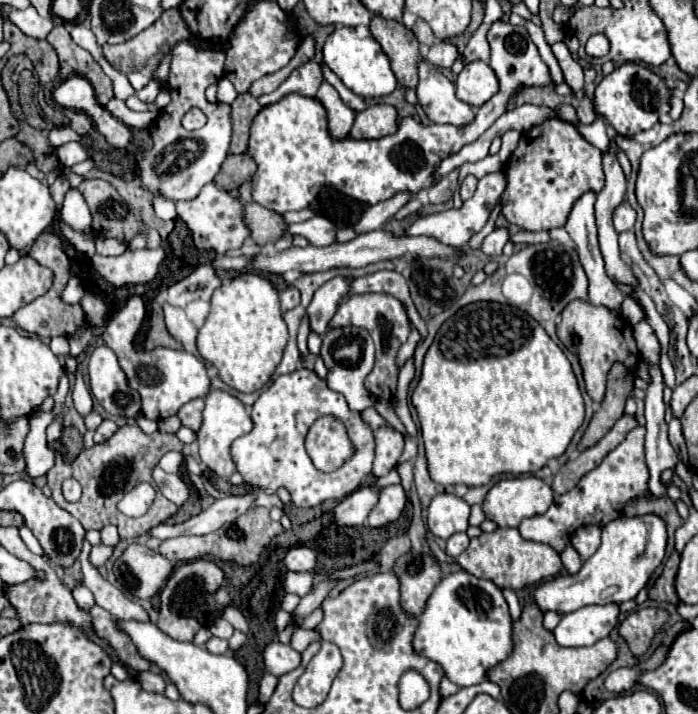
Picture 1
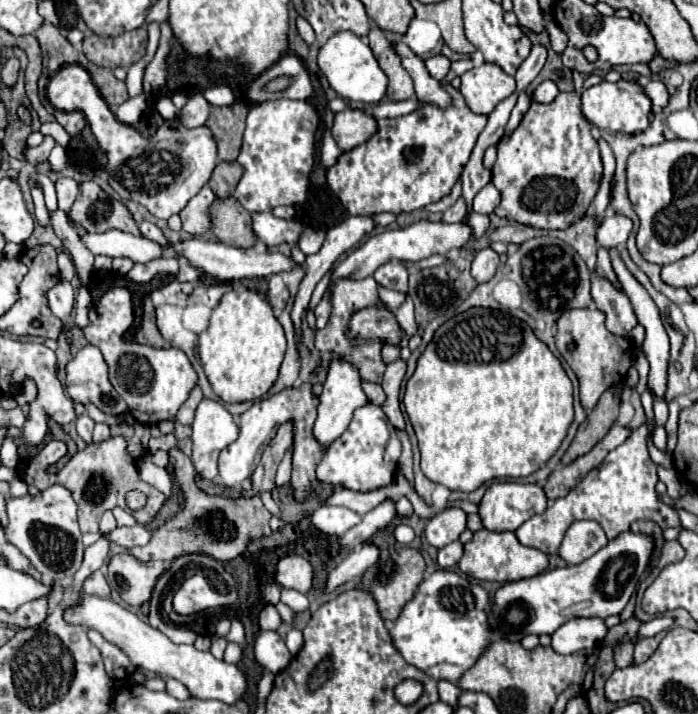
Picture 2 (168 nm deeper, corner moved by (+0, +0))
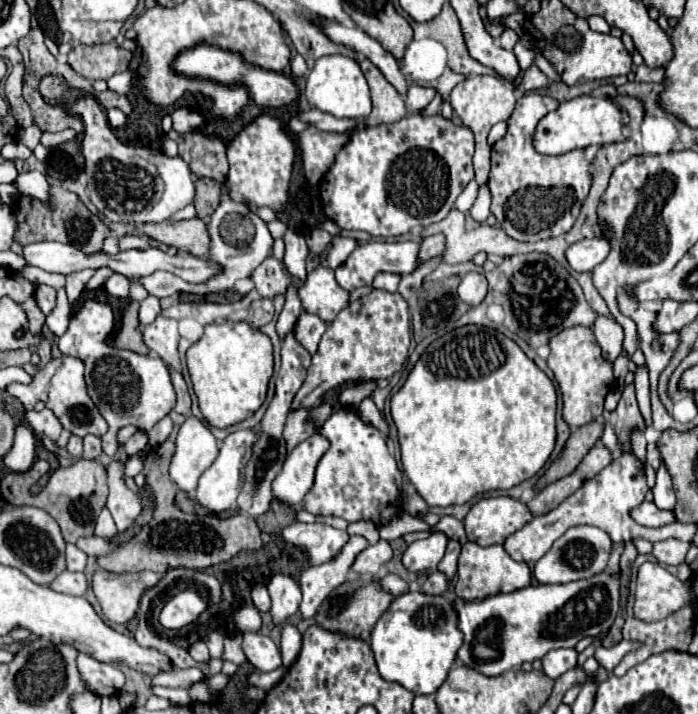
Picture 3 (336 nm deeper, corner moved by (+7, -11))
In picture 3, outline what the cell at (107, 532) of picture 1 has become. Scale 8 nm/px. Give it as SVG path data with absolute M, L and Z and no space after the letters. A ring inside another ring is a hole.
M105 507L103 511L101 511L101 515L99 515L99 519L97 519L97 527L95 527L95 535L99 535L99 537L113 537L117 533L117 527L115 527L115 521L113 521L113 517L111 517L111 513L109 513L109 509Z

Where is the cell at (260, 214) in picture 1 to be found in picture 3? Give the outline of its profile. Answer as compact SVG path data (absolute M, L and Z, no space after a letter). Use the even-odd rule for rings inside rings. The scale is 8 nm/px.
M201 219L189 221L165 221L165 223L143 223L137 225L137 231L149 239L155 239L165 245L173 245L191 255L203 257L209 249L207 223Z

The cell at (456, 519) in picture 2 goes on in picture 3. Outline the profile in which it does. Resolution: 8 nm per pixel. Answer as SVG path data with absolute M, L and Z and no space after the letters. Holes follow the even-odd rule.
M441 531L431 533L427 539L415 541L405 549L403 559L401 559L403 567L407 571L415 571L415 573L437 569L439 561L445 555L445 547L447 547L445 533L441 533Z

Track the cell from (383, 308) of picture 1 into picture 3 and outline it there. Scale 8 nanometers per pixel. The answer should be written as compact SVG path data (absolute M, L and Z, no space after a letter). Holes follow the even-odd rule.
M317 265L307 273L307 279L295 279L297 293L303 311L319 315L323 321L331 323L341 309L349 305L349 293L341 289L333 277L333 269Z

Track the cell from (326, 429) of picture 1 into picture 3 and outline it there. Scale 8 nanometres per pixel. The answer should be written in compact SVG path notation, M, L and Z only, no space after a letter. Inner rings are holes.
M341 407L335 411L319 429L317 429L327 441L329 449L317 463L315 471L315 485L303 499L303 509L313 515L325 515L325 517L343 517L345 521L373 521L375 525L387 525L399 511L401 511L401 471L397 469L397 463L393 455L387 449L387 443L383 435L369 423L365 423L357 411Z

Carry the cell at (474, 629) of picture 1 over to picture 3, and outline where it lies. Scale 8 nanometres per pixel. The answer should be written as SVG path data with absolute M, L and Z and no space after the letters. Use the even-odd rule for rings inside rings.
M419 591L395 597L371 631L371 651L375 655L379 675L403 685L415 695L433 695L439 689L461 643L463 635L457 627L453 603L445 595L429 597Z

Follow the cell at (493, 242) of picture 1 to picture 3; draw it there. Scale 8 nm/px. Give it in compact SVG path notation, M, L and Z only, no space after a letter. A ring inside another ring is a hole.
M467 273L459 285L459 297L471 305L477 307L487 295L487 279L481 273Z

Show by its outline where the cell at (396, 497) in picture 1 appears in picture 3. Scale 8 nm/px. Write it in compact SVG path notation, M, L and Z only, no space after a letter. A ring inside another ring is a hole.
M351 537L347 545L341 549L341 553L319 567L305 569L299 577L299 587L303 593L303 601L299 605L301 619L309 619L317 613L323 599L341 583L347 581L347 575L351 571L351 565L355 557L367 547L369 543L363 537Z

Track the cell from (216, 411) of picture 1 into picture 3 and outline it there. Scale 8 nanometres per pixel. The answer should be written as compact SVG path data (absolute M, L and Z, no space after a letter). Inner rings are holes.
M187 417L175 439L169 479L187 495L195 495L201 473L215 461L217 453L217 441L207 425L197 417Z

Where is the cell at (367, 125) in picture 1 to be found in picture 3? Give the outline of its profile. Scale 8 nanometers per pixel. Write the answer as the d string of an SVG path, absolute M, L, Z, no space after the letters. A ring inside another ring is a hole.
M307 127L295 139L301 155L301 165L311 187L317 187L325 171L333 165L337 151L349 141L345 133L325 133L315 127Z

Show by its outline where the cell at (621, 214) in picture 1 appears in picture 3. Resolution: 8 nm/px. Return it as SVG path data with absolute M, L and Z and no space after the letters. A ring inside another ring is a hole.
M593 237L593 239L581 239L581 241L573 243L565 251L565 257L567 257L567 263L569 263L569 267L573 271L577 271L577 273L589 273L599 263L603 263L607 259L609 251L611 251L609 241Z

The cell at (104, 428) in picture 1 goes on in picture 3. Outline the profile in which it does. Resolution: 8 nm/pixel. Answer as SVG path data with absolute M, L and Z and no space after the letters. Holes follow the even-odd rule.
M95 435L83 437L83 459L97 459L101 455L101 439Z

